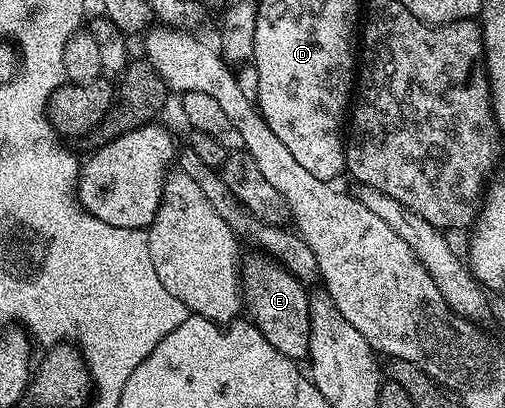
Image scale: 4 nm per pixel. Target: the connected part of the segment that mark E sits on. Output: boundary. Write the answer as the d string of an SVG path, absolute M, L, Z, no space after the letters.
M245 256L240 270L242 301L247 308L248 305L252 308L251 324L263 335L266 343L274 347L274 351L282 351L282 355L297 363L303 362L310 347L309 290L304 290L307 289L305 282L299 281L289 269L278 267L271 257L255 256Z

